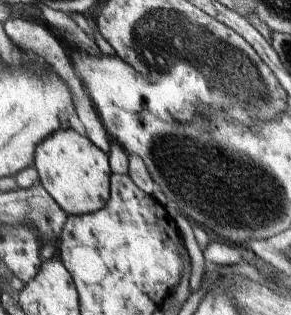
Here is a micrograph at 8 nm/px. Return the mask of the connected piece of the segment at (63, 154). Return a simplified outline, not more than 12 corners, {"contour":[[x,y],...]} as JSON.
{"contour":[[72,128],[35,149],[44,189],[68,216],[102,209],[109,154]]}

